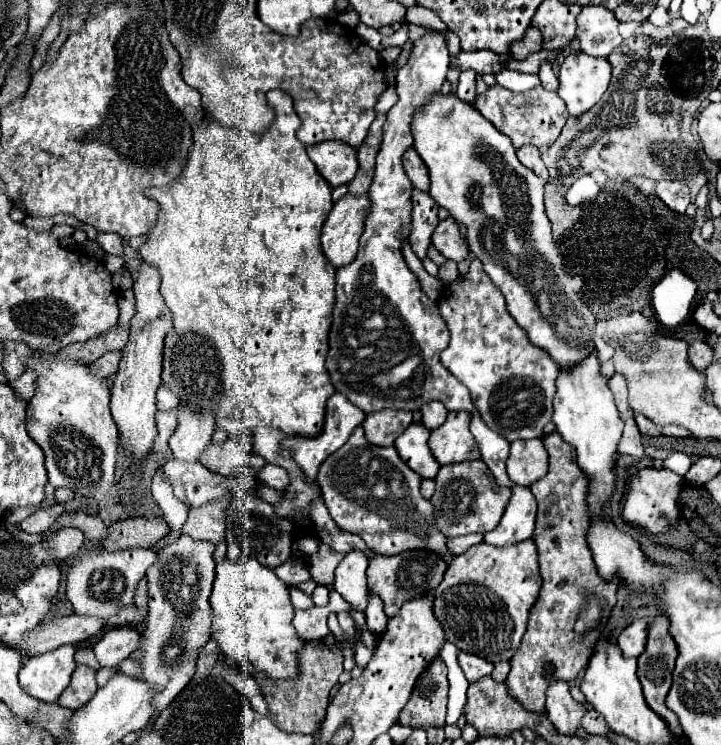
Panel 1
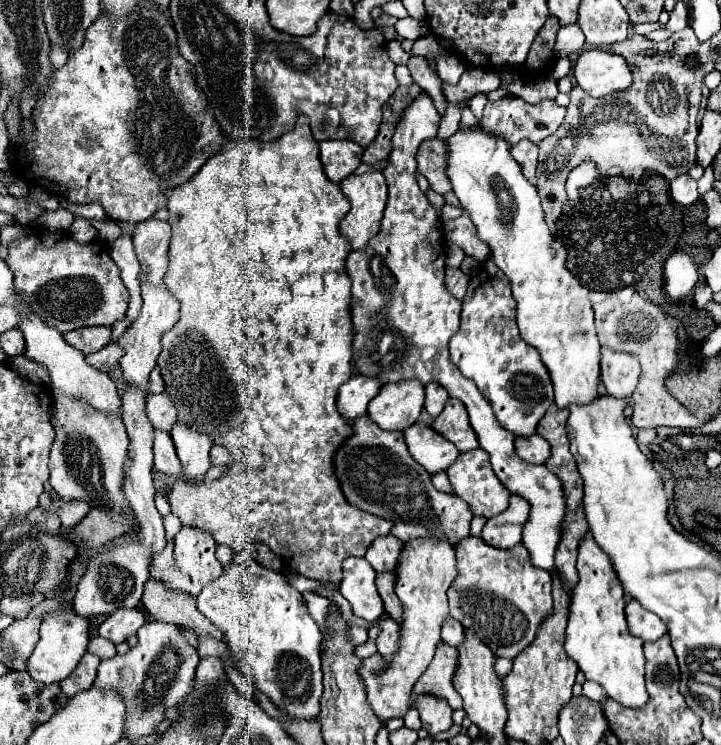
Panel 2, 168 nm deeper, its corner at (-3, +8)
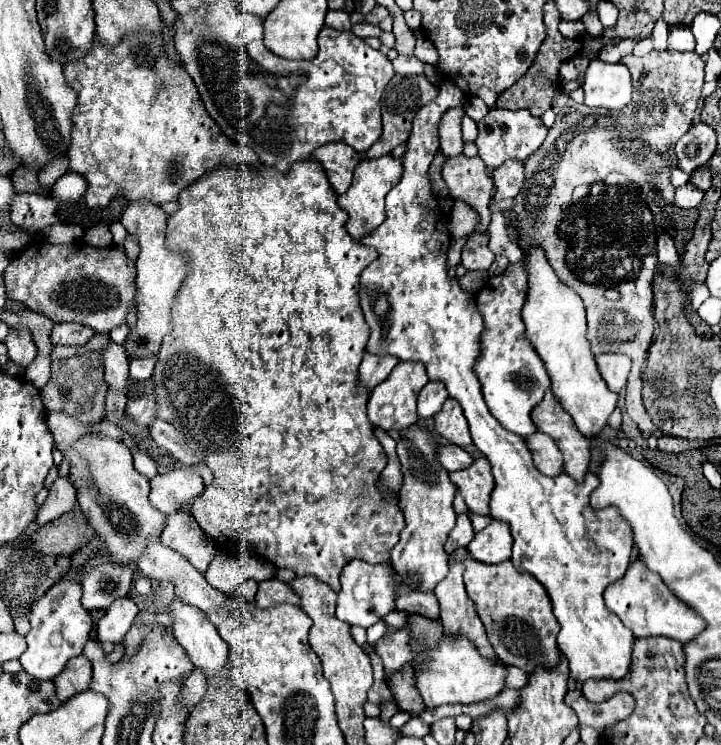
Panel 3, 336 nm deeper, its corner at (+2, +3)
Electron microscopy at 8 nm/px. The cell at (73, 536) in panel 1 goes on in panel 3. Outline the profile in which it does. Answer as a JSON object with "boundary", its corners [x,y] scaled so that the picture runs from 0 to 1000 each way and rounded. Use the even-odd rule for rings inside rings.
{"boundary":[[[80,640],[67,656],[67,667],[53,686],[50,702],[53,707],[61,707],[64,702],[97,689],[103,681],[105,681],[105,656],[94,648],[92,640]]]}

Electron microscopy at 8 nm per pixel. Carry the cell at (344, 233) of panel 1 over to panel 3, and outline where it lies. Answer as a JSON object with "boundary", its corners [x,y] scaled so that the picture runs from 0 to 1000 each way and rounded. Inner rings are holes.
{"boundary":[[[527,211],[521,216],[502,216],[494,230],[488,248],[480,259],[469,262],[469,275],[483,286],[483,313],[491,318],[491,323],[502,323],[502,318],[513,315],[530,297],[533,297],[533,264],[535,259],[555,243],[555,213]]]}

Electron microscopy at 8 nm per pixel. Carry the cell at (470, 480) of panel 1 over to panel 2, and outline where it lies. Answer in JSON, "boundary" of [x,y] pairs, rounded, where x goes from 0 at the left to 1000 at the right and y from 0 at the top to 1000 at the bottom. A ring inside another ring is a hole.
{"boundary":[[[662,601],[662,604],[653,604],[653,607],[642,607],[634,615],[634,620],[628,626],[623,626],[620,636],[623,636],[623,644],[626,644],[628,655],[631,655],[631,663],[637,668],[642,668],[653,679],[653,687],[659,693],[684,695],[687,690],[695,690],[695,687],[703,685],[709,663],[692,647],[692,642],[684,636],[684,628],[681,628],[681,620],[678,620],[678,609],[673,609],[673,604]]]}

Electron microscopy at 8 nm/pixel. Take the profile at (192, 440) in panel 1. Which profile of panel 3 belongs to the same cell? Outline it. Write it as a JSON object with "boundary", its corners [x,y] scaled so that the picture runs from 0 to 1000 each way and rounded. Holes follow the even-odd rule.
{"boundary":[[[252,624],[233,636],[218,636],[208,647],[207,672],[225,689],[258,683],[283,659],[280,640],[266,624]]]}

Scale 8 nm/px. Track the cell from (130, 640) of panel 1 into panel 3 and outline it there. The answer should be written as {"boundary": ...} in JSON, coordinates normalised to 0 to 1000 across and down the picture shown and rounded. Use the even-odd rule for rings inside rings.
{"boundary":[[[161,804],[155,815],[147,820],[147,826],[133,839],[136,860],[153,860],[153,863],[169,863],[172,852],[180,847],[186,828],[191,826],[191,815],[183,804]]]}

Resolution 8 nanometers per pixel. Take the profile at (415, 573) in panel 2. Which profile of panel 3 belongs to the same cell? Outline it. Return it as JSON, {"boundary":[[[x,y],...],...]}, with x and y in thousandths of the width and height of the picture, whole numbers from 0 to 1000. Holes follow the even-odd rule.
{"boundary":[[[580,570],[566,576],[566,584],[552,592],[549,608],[558,621],[560,654],[555,659],[555,681],[560,686],[563,707],[555,715],[555,726],[544,737],[541,758],[555,774],[574,774],[574,793],[602,796],[602,788],[621,772],[621,745],[616,740],[616,726],[621,723],[627,707],[632,705],[632,689],[627,681],[632,654],[621,643],[605,616],[599,616],[599,600],[605,592]]]}

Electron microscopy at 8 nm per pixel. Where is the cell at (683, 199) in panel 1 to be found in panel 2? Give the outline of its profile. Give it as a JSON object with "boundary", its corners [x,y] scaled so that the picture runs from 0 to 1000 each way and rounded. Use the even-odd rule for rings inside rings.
{"boundary":[[[953,234],[942,236],[942,239],[936,239],[936,242],[931,244],[931,250],[933,250],[933,255],[936,255],[936,271],[942,271],[942,274],[947,274],[947,277],[956,277],[956,274],[961,274],[961,271],[969,268],[967,244],[964,244],[958,236],[953,236]]]}

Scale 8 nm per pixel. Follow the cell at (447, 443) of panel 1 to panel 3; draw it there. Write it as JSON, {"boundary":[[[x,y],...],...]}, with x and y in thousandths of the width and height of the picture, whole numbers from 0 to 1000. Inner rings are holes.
{"boundary":[[[621,536],[616,541],[610,554],[602,557],[602,565],[605,565],[607,584],[613,584],[621,595],[635,597],[641,603],[649,603],[655,597],[652,579],[649,579],[649,565],[641,554],[638,541],[632,541],[630,536]]]}

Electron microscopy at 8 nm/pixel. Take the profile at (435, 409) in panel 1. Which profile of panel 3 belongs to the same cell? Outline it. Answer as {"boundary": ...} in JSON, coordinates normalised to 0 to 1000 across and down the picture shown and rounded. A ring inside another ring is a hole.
{"boundary":[[[607,511],[591,514],[591,519],[585,519],[585,525],[580,530],[580,560],[594,562],[594,560],[605,557],[613,549],[619,536],[621,536],[621,525],[613,514],[607,514]]]}

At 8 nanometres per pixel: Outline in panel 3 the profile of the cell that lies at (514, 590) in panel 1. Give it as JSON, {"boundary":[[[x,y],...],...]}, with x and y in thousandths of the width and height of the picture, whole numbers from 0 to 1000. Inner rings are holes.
{"boundary":[[[632,737],[630,742],[624,742],[624,748],[641,753],[644,758],[646,796],[657,807],[660,823],[674,842],[677,860],[693,887],[721,895],[730,903],[738,903],[746,893],[768,895],[777,885],[771,866],[771,852],[777,842],[766,826],[766,812],[752,783],[746,783],[732,769],[716,766],[710,753],[677,758],[660,753],[646,737]]]}

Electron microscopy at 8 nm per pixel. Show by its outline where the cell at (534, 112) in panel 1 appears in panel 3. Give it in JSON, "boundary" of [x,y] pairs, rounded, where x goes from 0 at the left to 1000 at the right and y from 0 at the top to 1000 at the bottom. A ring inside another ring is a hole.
{"boundary":[[[680,146],[677,154],[663,165],[663,184],[660,197],[663,208],[674,219],[674,224],[682,230],[691,221],[696,221],[702,213],[716,211],[730,216],[757,187],[757,168],[749,157],[741,157],[735,149],[705,149],[705,146]]]}

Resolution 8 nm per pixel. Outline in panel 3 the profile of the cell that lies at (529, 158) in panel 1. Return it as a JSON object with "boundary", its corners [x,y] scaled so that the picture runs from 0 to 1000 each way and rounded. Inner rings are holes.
{"boundary":[[[705,213],[682,235],[685,240],[685,270],[713,267],[727,246],[727,216]]]}

